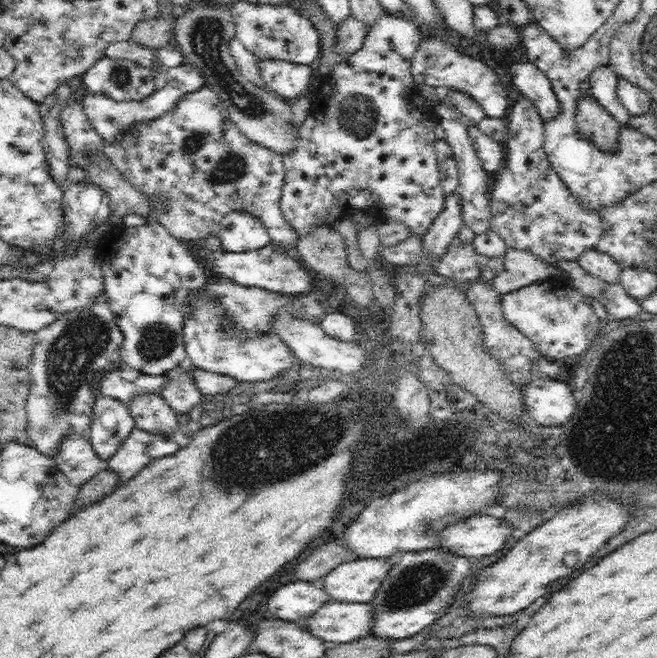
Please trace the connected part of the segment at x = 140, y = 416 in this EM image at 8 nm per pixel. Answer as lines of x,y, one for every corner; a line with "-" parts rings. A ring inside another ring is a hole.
158,394
134,396
127,404
136,427
146,432
172,436
179,430
178,414

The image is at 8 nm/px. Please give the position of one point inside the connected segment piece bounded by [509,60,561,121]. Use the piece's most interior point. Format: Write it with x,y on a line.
526,76

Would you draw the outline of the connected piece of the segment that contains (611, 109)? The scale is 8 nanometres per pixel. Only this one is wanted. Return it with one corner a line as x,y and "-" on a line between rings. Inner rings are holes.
610,66
594,69
589,75
589,95
594,97
619,123
628,126
629,112
617,97
618,75

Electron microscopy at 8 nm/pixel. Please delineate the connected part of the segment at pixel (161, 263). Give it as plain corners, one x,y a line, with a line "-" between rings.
157,222
137,227
124,224
112,227
98,240
96,255
103,272
103,292
123,334
122,360
131,368
152,376
167,374
178,367
187,356
183,341
183,306
190,291
203,290
206,285
208,272
203,263
190,254
183,239
172,236

